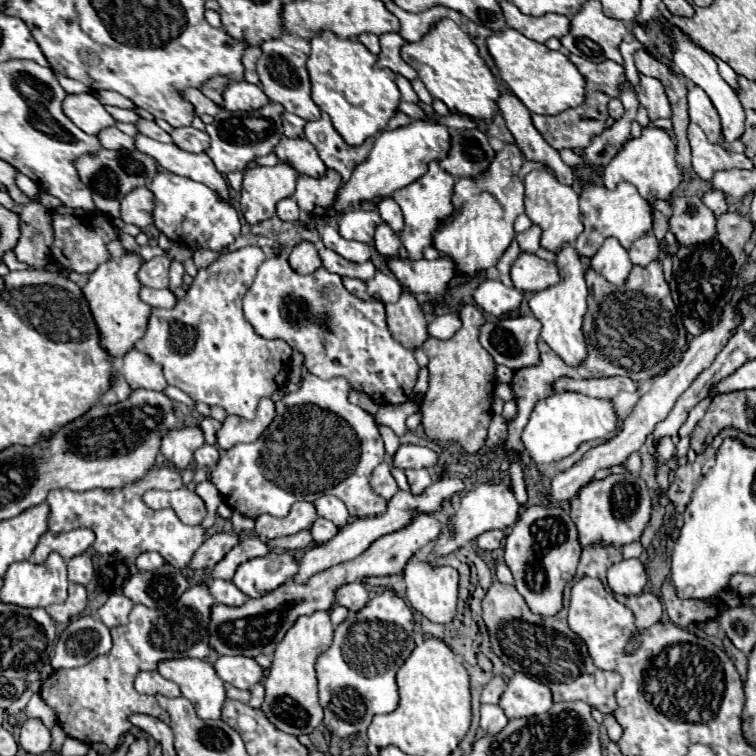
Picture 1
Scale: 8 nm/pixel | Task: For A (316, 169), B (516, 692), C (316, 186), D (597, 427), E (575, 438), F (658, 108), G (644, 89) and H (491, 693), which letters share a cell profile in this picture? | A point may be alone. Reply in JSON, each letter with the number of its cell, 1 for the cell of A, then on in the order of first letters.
{"A":1,"B":2,"C":3,"D":4,"E":4,"F":5,"G":5,"H":6}

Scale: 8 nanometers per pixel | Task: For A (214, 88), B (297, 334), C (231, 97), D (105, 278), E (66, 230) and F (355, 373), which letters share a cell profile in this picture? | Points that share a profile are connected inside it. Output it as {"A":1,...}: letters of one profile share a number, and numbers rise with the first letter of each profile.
{"A":1,"B":2,"C":3,"D":4,"E":5,"F":2}

